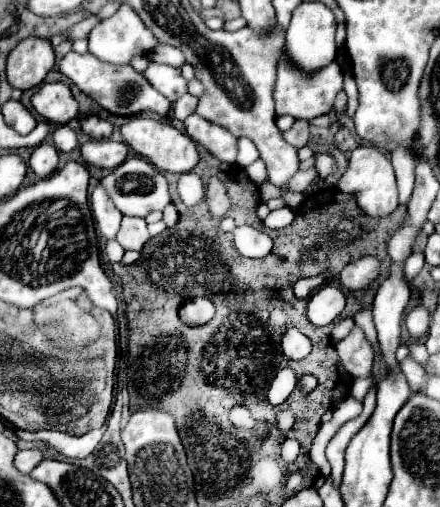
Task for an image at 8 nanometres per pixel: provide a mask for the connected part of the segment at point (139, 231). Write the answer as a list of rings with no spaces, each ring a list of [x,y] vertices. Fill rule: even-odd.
[[[123,217],[121,221],[121,229],[117,233],[117,241],[121,243],[123,249],[135,249],[141,251],[141,247],[149,241],[149,231],[147,231],[147,223],[141,217]]]

